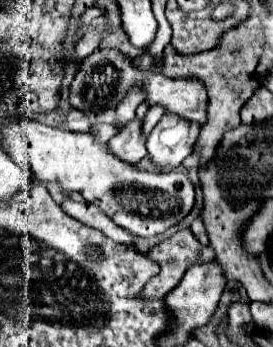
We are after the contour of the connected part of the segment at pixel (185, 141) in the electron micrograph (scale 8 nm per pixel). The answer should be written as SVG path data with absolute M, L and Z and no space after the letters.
M163 115L147 139L147 157L157 167L175 169L187 155L191 155L197 135L197 123L175 115Z

